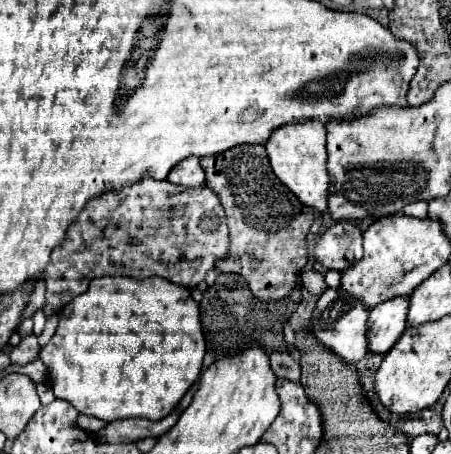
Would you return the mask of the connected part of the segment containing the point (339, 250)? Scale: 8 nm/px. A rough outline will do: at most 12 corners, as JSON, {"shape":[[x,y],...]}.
{"shape":[[333,224],[313,250],[329,270],[345,270],[363,256],[361,230]]}

